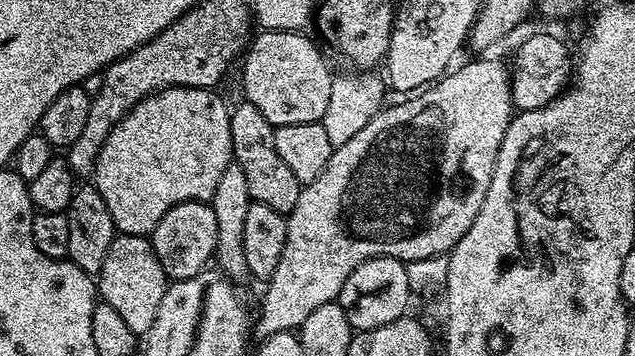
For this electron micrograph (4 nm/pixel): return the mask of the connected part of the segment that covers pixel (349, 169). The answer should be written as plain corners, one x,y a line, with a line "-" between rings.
473,58
477,59
463,64
462,67
454,66
436,83
402,98
405,99
402,103
391,104
390,102
382,106
377,115
371,117
371,121
367,121
367,125
363,125
363,129
359,129
355,137
351,137
351,141
333,148
331,161
323,165
323,173
319,173
315,181
302,186
299,201
295,201
295,209
287,217
287,241
283,245
283,257
279,257
279,265
275,265
275,273
267,280
266,287
269,288
261,299
261,308
258,309
257,315
255,311
255,322
252,324
251,331
258,340
284,331
296,332
303,325
303,321
307,321
307,317
311,317
311,313
319,309
319,305
327,305
340,296
343,281
347,281
347,277
351,277
351,273
355,273
355,269
363,265
363,261
380,255
395,257
402,261
443,255
452,251
453,246
467,233
467,229
471,229
475,217
479,217
479,209
483,209
483,197
487,197
487,189
491,185
495,161
499,157
499,145
503,145
507,125
515,114
509,84
510,68
506,64
504,67
497,59

